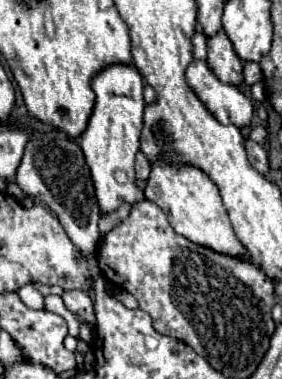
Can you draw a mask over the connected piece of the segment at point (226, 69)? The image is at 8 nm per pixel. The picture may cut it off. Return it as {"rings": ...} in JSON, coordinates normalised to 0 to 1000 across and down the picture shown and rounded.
{"rings":[[[780,77],[766,92],[738,98],[738,172],[752,193],[809,219],[809,224],[844,224],[858,219],[858,161],[830,140],[816,103],[801,98],[794,77]]]}

